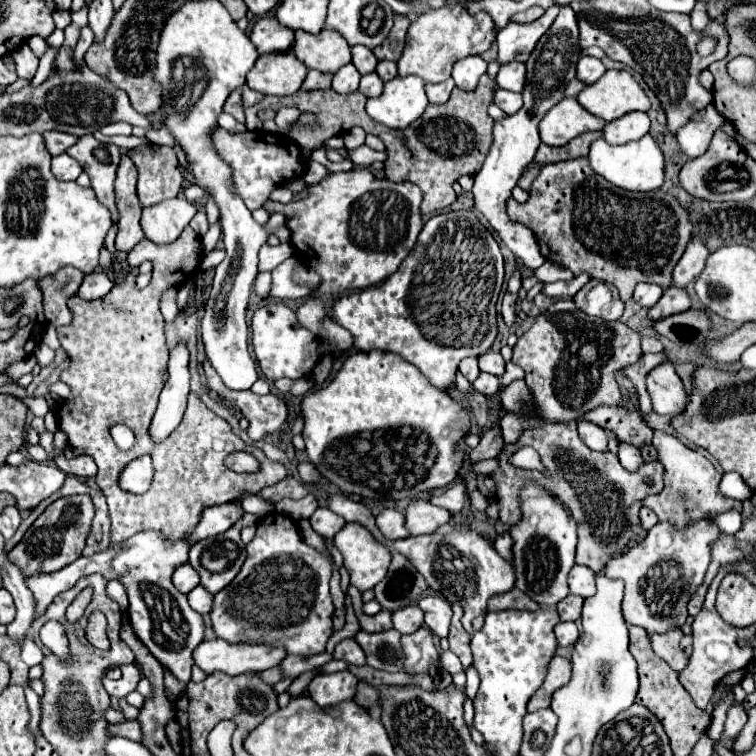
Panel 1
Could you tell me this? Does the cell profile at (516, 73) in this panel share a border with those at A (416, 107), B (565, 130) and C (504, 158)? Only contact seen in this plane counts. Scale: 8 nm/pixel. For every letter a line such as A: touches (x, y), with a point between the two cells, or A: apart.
A: apart
B: apart
C: touches (525, 78)

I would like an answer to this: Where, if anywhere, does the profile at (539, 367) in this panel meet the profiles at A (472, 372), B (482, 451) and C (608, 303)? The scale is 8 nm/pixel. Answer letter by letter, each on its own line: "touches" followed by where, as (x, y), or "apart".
A: apart
B: touches (501, 432)
C: touches (591, 315)

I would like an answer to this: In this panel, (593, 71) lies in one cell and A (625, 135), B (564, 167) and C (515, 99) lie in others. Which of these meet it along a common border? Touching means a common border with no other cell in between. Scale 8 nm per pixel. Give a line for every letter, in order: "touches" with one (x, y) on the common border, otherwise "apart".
A: apart
B: apart
C: apart

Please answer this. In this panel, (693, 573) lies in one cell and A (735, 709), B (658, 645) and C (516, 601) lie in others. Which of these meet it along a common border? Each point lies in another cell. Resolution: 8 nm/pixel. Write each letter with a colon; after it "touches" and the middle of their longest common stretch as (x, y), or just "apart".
A: apart
B: touches (664, 632)
C: apart

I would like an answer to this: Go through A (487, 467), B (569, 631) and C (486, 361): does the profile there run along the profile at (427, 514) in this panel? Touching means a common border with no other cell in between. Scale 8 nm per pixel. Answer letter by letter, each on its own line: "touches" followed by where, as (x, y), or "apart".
A: apart
B: apart
C: apart

